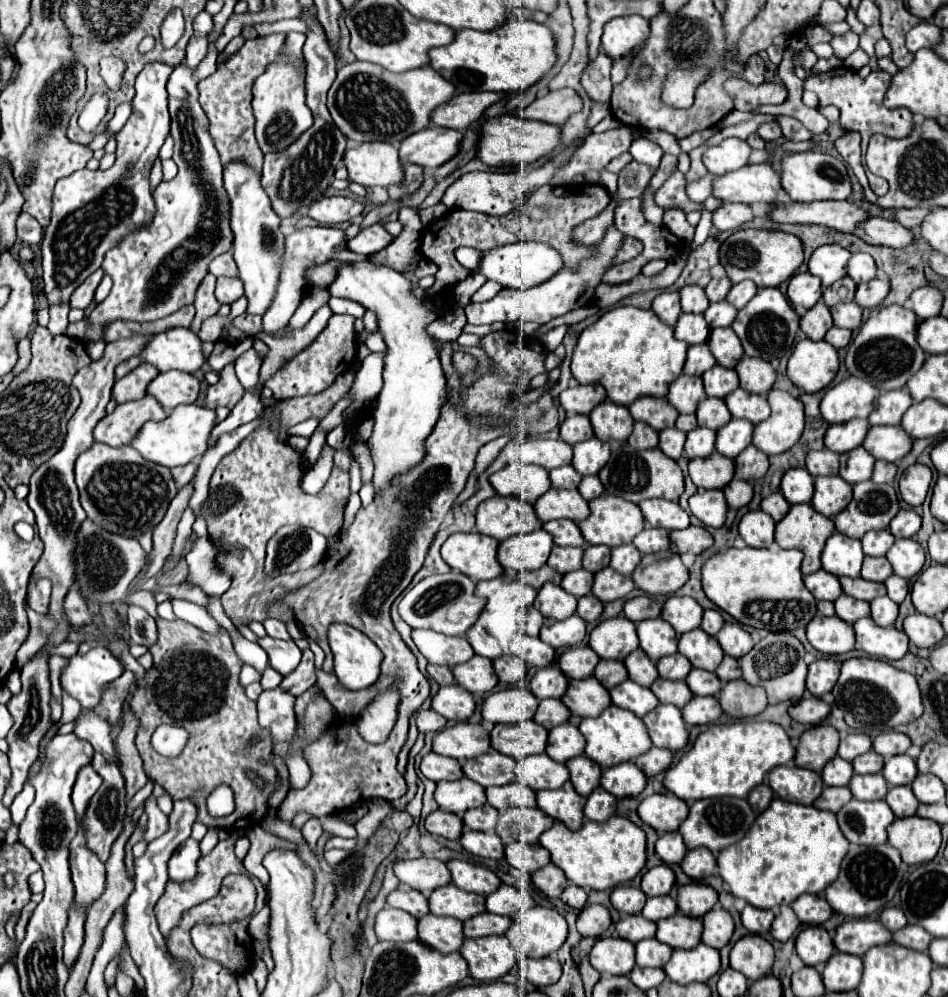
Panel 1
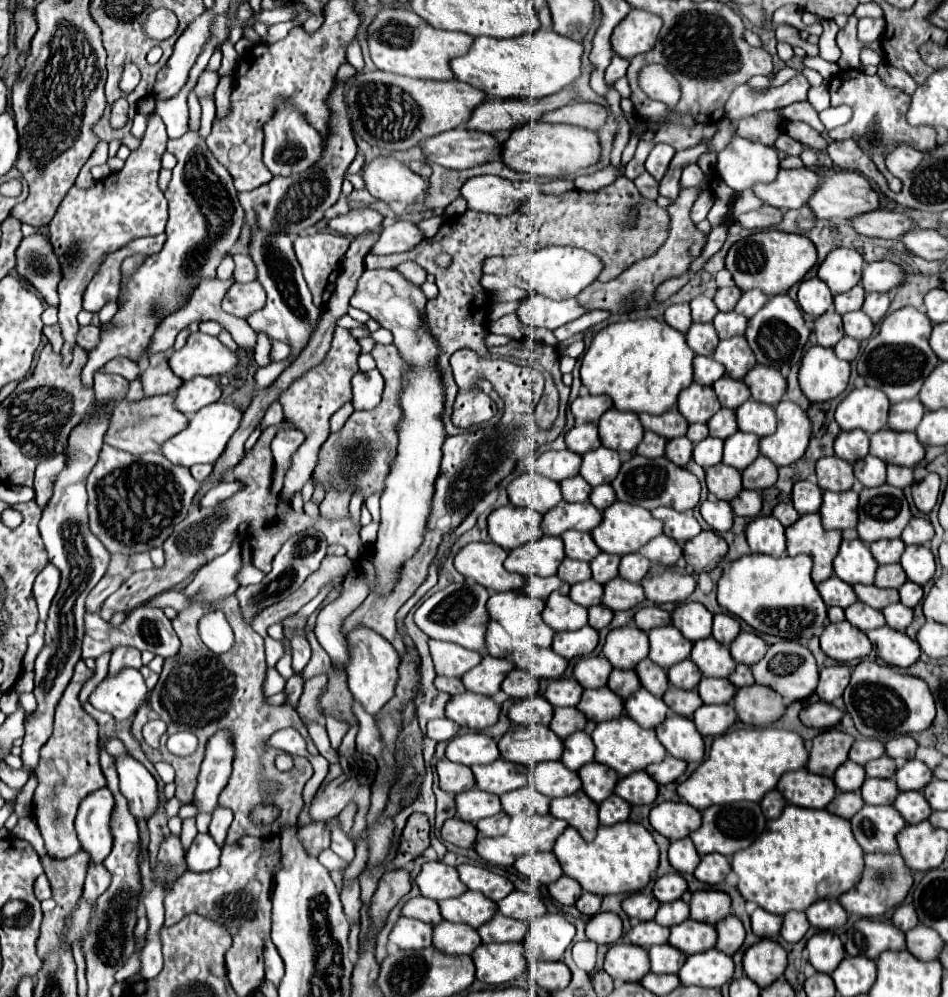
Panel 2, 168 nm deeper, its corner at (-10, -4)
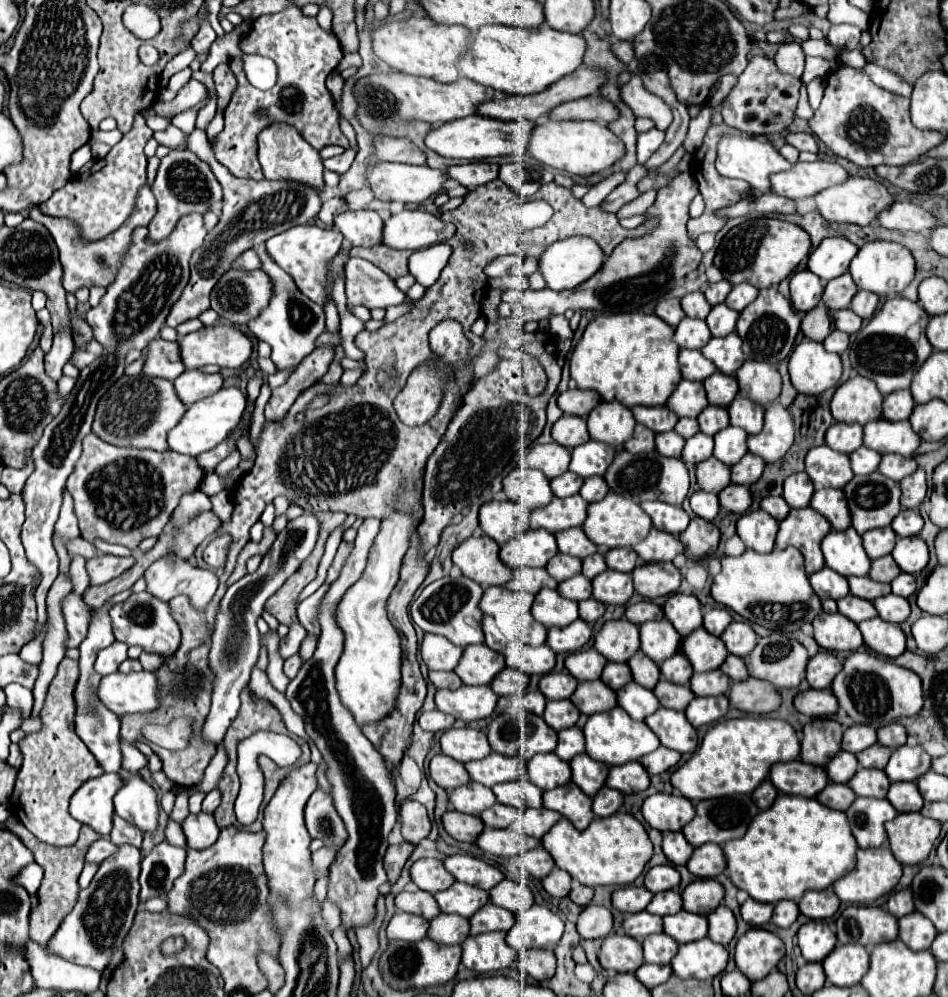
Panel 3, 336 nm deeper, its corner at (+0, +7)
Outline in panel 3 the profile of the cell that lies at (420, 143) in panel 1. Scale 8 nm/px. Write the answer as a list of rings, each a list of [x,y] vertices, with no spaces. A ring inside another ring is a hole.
[[[466,116],[462,120],[452,120],[442,126],[436,126],[426,136],[426,146],[444,158],[466,158],[466,160],[482,160],[492,156],[506,156],[514,154],[518,148],[526,148],[530,132],[534,124],[528,120],[512,120],[502,122],[484,116]]]

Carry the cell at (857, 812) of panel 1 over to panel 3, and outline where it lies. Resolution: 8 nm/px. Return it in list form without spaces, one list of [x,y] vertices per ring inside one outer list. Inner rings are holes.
[[[856,798],[846,810],[852,834],[860,848],[878,848],[886,842],[884,822],[896,818],[896,810],[884,798]]]

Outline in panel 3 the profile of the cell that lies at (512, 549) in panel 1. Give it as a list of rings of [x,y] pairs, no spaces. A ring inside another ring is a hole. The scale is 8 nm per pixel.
[[[538,528],[538,530],[526,530],[524,534],[502,544],[500,560],[510,568],[520,568],[520,566],[542,568],[556,552],[558,546],[554,534],[544,528]]]

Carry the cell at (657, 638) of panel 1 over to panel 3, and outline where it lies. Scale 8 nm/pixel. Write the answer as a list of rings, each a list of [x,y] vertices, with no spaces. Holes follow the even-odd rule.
[[[666,618],[640,624],[640,650],[656,664],[674,656],[680,650],[680,642],[682,636],[676,634],[674,626]]]

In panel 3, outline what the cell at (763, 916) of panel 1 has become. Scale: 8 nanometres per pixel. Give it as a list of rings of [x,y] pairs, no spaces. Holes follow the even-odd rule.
[[[748,898],[748,900],[742,904],[742,908],[740,908],[744,922],[748,922],[750,926],[762,926],[762,924],[766,924],[766,922],[772,918],[772,910],[774,910],[772,904],[756,902],[756,900],[752,900],[752,898]]]

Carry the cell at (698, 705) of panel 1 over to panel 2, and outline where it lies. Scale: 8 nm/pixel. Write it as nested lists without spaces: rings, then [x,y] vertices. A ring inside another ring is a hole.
[[[732,703],[724,705],[702,705],[694,715],[692,721],[700,735],[722,735],[730,729],[730,725],[736,721],[736,711]]]

